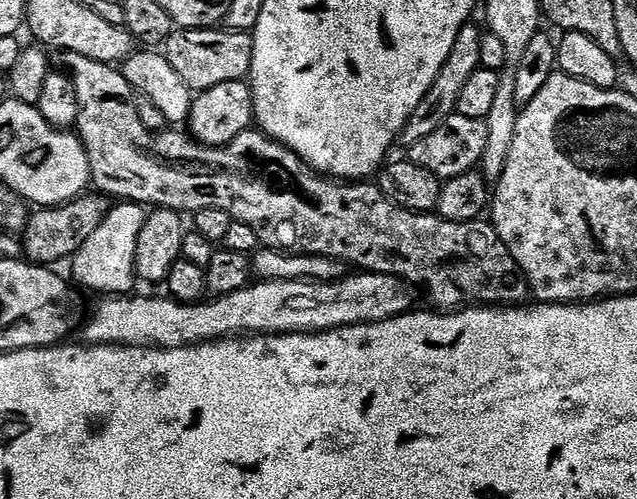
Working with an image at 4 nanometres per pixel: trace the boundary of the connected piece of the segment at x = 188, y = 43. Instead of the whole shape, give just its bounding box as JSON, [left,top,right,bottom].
[164,26,254,94]

